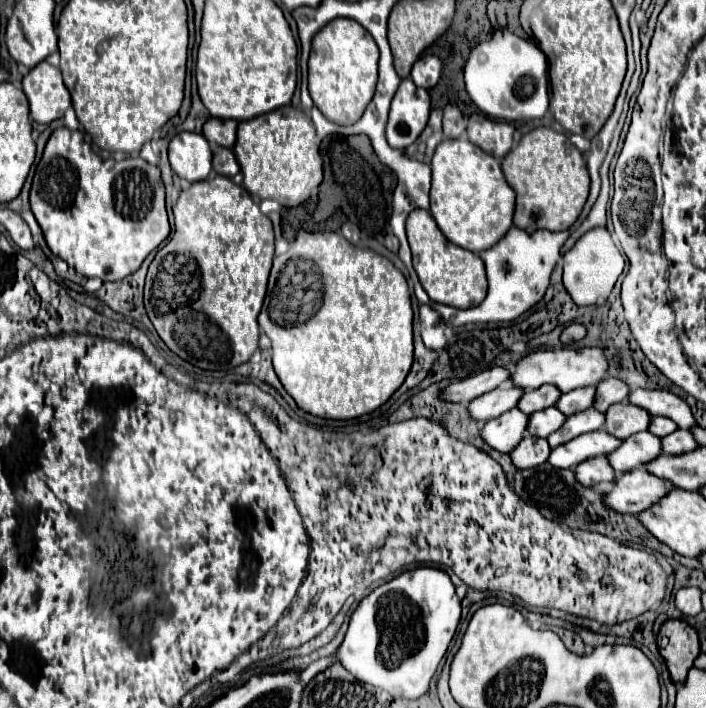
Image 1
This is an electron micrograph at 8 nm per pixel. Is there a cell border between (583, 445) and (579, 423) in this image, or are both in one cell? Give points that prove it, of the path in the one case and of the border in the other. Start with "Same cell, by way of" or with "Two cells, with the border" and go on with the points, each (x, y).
Two cells, with the border (553, 449), (566, 444), (566, 442), (570, 442), (570, 440), (578, 436), (605, 429)

